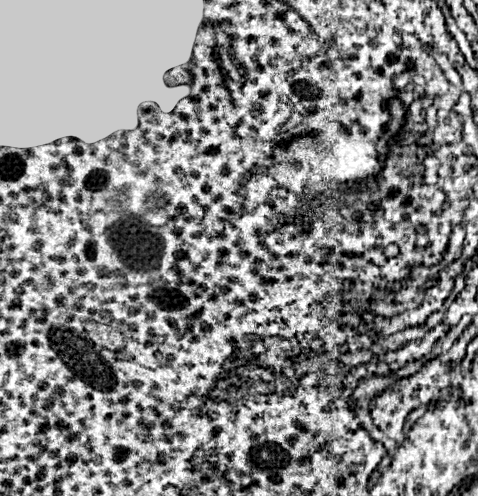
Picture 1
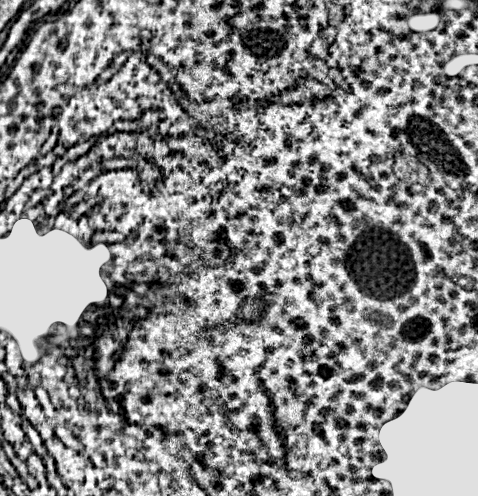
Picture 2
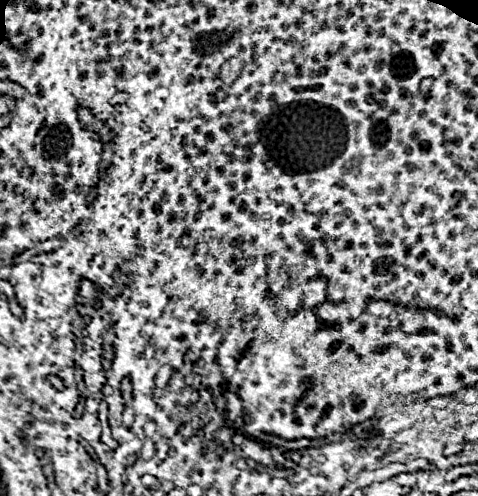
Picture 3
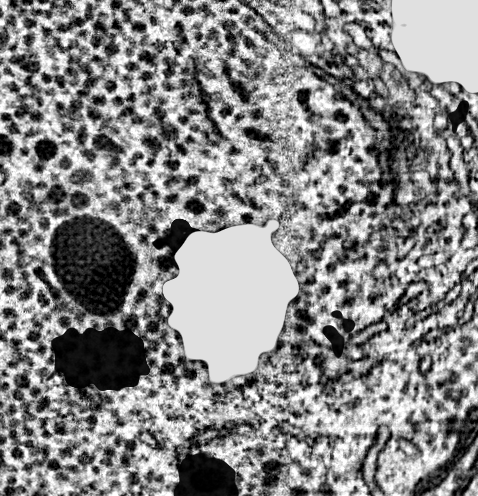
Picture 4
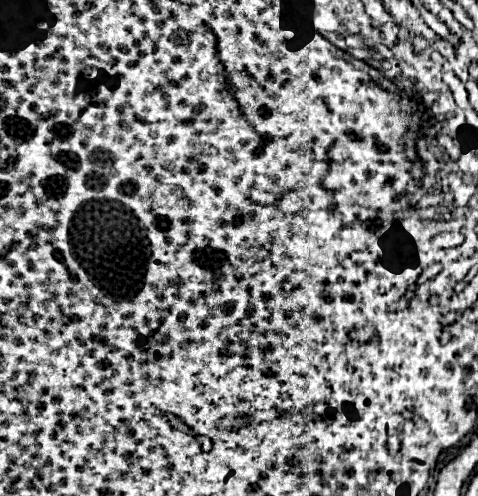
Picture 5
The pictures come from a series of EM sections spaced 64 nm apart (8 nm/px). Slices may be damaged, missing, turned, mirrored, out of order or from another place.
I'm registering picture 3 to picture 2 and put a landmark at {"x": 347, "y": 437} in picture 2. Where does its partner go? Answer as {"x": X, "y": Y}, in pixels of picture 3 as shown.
{"x": 448, "y": 239}

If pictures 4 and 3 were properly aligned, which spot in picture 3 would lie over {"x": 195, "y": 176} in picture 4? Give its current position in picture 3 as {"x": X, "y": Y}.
{"x": 332, "y": 267}

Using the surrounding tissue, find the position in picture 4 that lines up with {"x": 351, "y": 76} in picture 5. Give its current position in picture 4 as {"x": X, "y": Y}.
{"x": 334, "y": 96}

